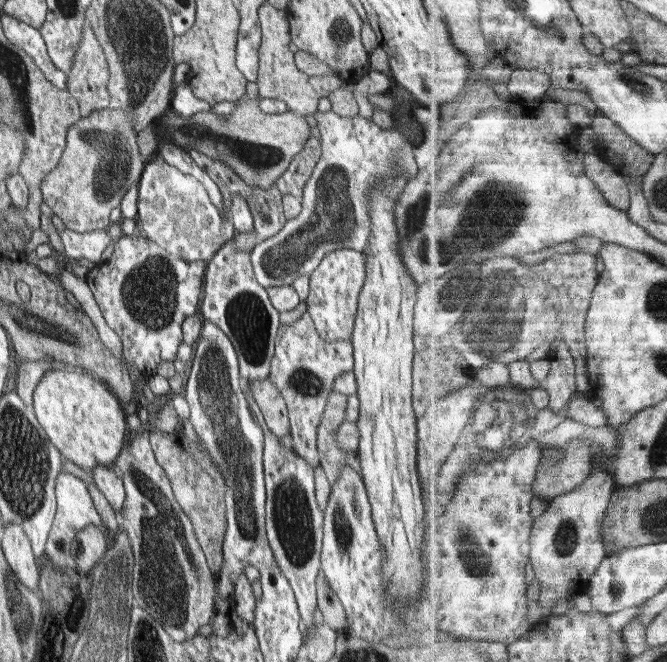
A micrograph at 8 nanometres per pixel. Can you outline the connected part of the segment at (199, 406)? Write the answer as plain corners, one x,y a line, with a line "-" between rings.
206,319
194,344
186,383
190,422
224,480
265,480
263,428
250,410
239,383
239,360
232,341

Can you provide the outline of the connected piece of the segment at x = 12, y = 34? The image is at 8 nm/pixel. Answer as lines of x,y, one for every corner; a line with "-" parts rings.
1,14
3,33
12,45
18,45
42,71
42,74
58,88
67,90
67,73
60,70
50,58
39,29
10,16

